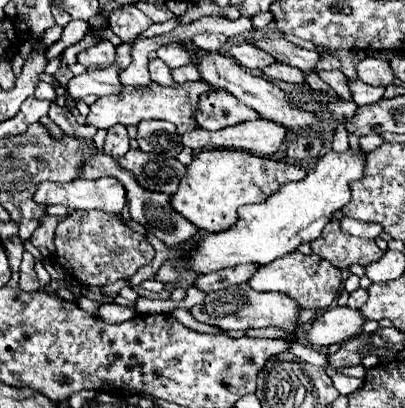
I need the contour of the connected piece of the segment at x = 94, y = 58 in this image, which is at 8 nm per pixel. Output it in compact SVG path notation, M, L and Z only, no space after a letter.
M99 40L99 44L79 52L77 60L83 66L111 66L115 62L115 46L109 40Z

